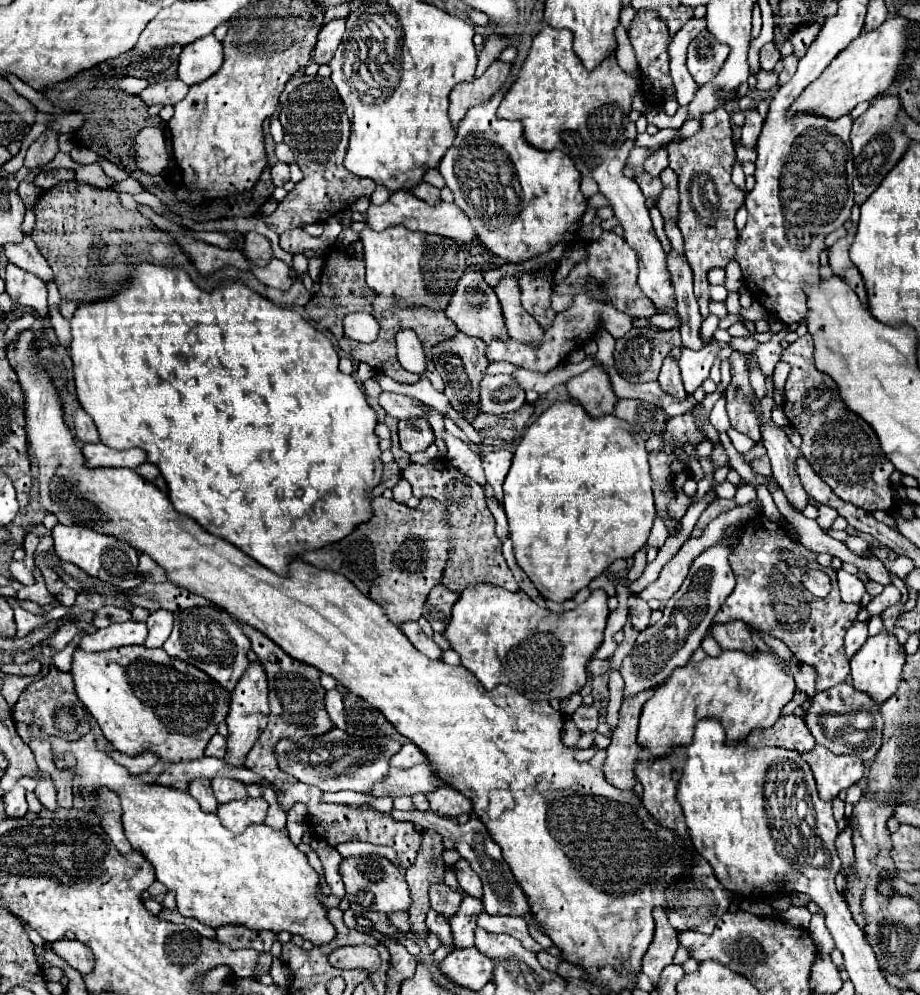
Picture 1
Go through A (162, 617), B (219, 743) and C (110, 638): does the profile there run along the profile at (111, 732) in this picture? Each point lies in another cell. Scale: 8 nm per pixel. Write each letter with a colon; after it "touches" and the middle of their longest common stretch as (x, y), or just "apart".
A: touches (151, 648)
B: touches (208, 742)
C: touches (108, 649)

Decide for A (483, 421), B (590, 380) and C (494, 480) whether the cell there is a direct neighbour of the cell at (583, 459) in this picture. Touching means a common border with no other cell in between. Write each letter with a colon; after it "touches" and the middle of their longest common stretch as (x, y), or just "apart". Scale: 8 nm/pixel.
A: touches (521, 439)
B: touches (586, 411)
C: touches (504, 478)

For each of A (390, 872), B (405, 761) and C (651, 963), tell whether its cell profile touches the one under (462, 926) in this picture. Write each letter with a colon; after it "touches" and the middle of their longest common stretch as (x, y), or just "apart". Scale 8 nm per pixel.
A: apart
B: apart
C: apart

